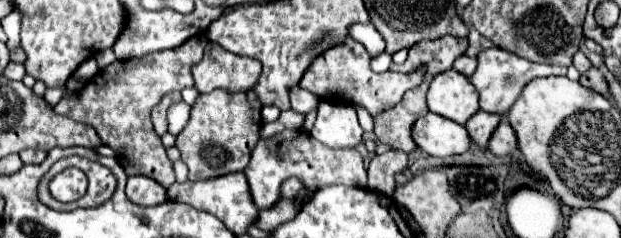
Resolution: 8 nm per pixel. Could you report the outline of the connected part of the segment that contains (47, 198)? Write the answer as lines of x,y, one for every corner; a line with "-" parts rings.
71,156
71,158
63,158
63,160
55,162
49,172
53,172
53,176
55,176
55,174
63,172
67,166
75,166
75,168
85,172
85,176
89,180
87,194
83,198
75,200
75,202
67,202
67,204
59,202
59,200
51,198
51,192
49,192
49,182
51,180
45,174
43,180
39,182
39,198
41,198
41,202
53,206
55,210
75,210
75,208
83,208
83,206
99,206
99,204
103,204
103,202
107,202
111,198
111,194
115,190
115,178
113,178
111,170
107,170
99,162
91,162
91,160
85,160
85,158

